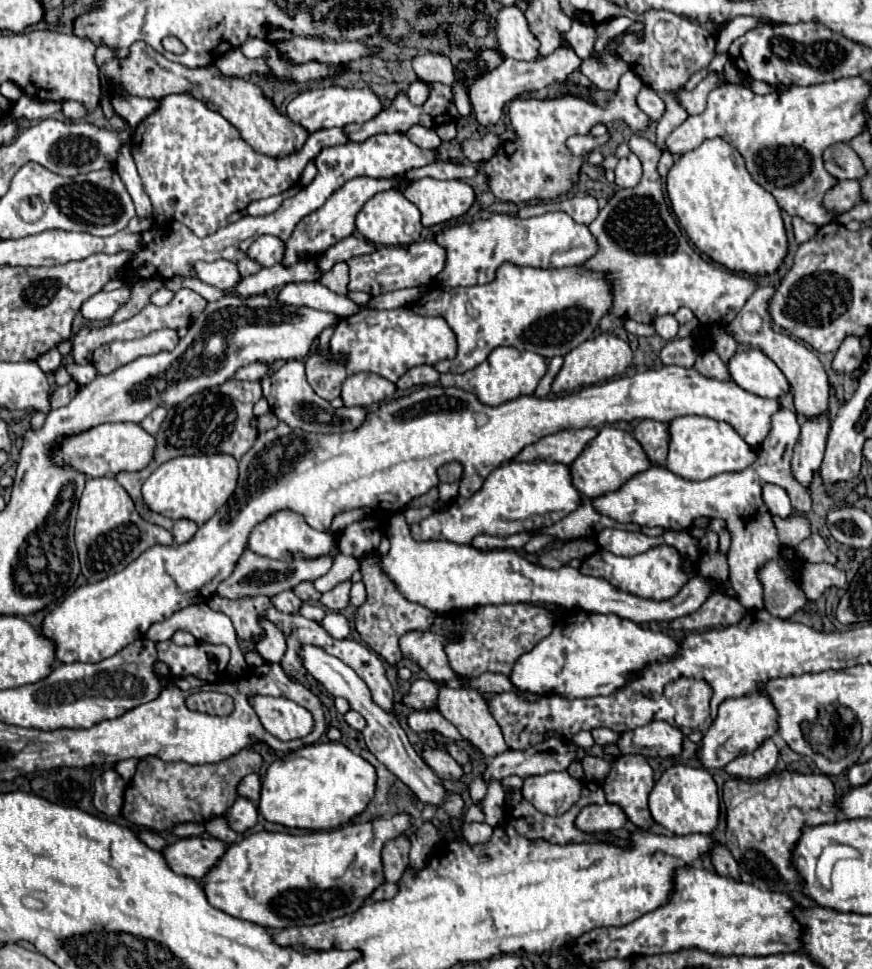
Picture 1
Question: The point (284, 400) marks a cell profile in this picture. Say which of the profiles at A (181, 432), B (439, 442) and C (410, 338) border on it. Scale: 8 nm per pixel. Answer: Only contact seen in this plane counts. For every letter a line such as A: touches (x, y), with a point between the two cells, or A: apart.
A: touches (261, 388)
B: touches (321, 432)
C: touches (311, 386)

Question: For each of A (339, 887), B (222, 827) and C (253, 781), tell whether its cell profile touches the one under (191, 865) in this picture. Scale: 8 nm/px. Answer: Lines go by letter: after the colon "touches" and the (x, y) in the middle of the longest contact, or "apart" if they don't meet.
A: touches (214, 863)
B: touches (219, 839)
C: apart

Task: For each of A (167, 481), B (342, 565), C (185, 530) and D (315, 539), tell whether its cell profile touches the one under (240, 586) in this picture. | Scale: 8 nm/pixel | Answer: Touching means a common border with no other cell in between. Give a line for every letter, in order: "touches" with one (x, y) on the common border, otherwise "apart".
A: apart
B: touches (327, 570)
C: apart
D: touches (290, 556)

